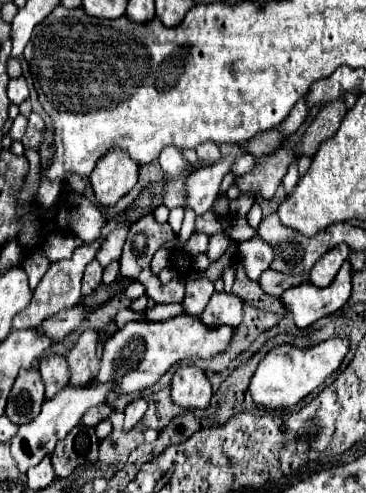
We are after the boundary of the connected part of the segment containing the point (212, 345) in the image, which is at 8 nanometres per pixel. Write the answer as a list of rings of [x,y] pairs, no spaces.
[[[179,315],[167,321],[129,321],[105,343],[95,381],[107,383],[115,379],[119,383],[119,393],[143,391],[153,387],[181,359],[213,359],[221,355],[227,349],[233,333],[235,329],[229,325],[209,327],[199,317],[191,315]]]

